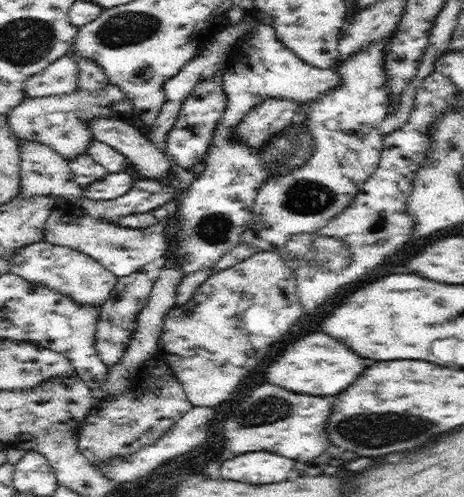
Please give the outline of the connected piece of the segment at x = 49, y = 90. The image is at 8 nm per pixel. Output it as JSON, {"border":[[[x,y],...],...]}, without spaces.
{"border":[[[62,57],[52,63],[46,71],[30,77],[26,81],[26,99],[54,97],[54,95],[74,95],[80,89],[80,63],[76,57]]]}

